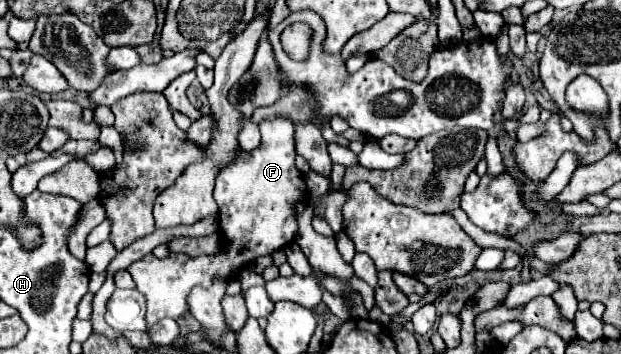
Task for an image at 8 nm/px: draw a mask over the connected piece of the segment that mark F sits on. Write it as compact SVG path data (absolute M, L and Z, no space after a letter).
M277 117L277 119L265 119L259 123L261 129L261 145L251 151L247 159L237 157L229 167L221 169L221 173L215 179L215 201L219 203L219 231L225 239L223 249L217 255L201 255L193 259L191 255L181 253L169 253L163 259L157 259L153 255L145 255L143 259L129 265L129 273L137 285L137 291L141 291L147 299L147 329L151 329L157 321L169 317L173 321L179 321L189 311L187 295L193 287L211 287L217 279L231 279L233 271L241 271L243 267L249 267L257 257L271 255L273 251L285 247L291 243L297 235L297 215L293 205L299 199L307 197L307 187L303 175L295 167L295 147L293 147L293 123L289 119Z

